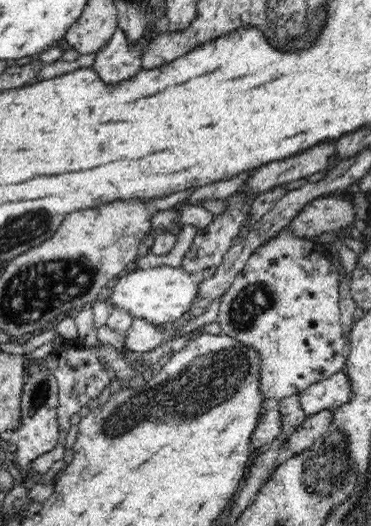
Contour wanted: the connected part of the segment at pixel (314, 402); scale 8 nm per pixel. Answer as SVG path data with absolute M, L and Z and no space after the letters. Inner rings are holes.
M344 372L308 386L299 394L299 405L306 416L345 403L351 396L351 386Z

